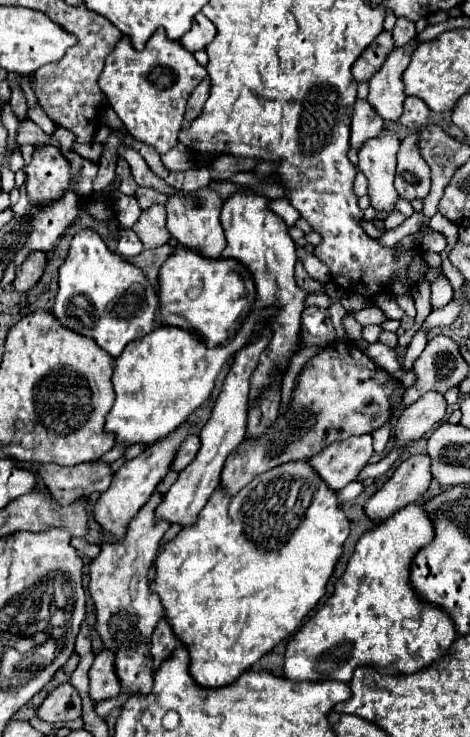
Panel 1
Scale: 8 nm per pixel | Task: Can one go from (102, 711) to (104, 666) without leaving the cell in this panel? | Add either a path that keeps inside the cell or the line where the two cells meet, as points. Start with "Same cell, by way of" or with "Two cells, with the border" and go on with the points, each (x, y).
Two cells, with the border (95, 703), (99, 702), (100, 700), (113, 698), (114, 696), (117, 696), (121, 691)

